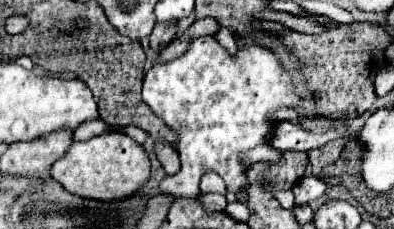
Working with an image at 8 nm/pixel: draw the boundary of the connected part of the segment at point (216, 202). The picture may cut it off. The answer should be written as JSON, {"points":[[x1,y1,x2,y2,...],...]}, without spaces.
{"points":[[219,193,199,195,199,201,205,207,205,211,209,211,209,213,213,213,213,211,225,211,225,207,227,207,225,195,219,195]]}

